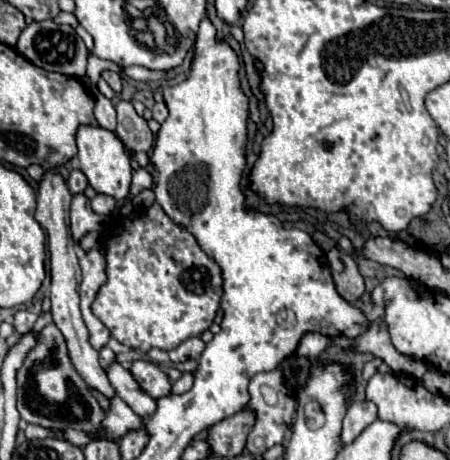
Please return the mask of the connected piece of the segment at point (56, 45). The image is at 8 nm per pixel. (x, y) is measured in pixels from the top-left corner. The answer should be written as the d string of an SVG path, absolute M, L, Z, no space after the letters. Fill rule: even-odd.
M44 20L44 22L32 22L28 24L16 44L16 50L28 58L28 62L32 62L38 68L50 70L50 72L60 72L66 76L74 76L74 78L82 78L86 74L86 58L88 58L88 50L82 42L82 38L74 32L74 28L70 26L62 26L56 24L54 20Z

